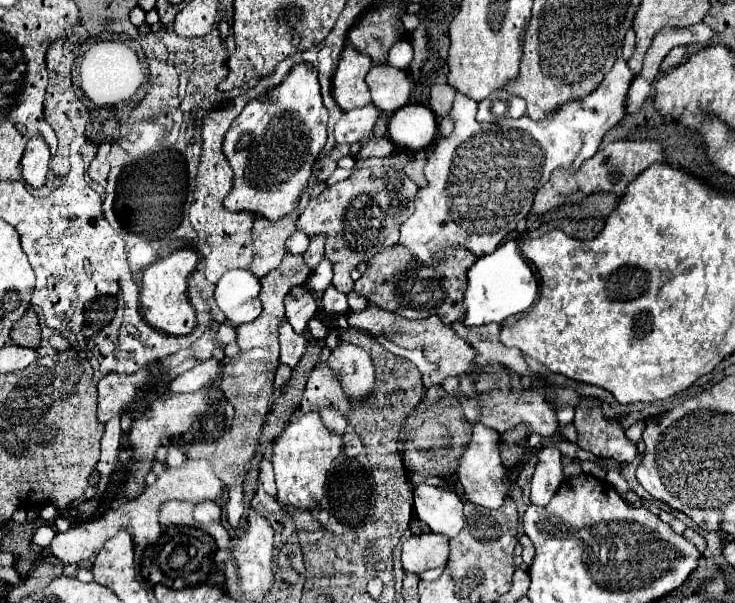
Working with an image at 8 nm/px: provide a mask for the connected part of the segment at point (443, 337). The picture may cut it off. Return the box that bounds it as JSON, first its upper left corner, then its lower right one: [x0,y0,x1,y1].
[348,305,476,385]

